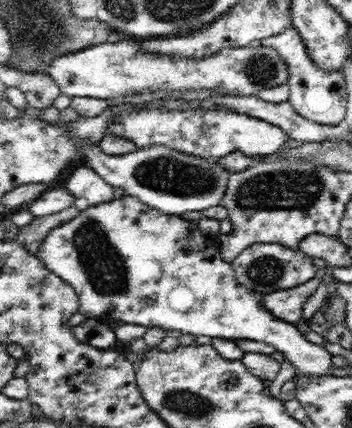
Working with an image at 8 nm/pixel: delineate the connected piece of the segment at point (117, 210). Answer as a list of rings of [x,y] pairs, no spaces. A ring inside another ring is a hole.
[[[124,194],[120,198],[111,199],[107,202],[100,202],[95,206],[83,210],[82,214],[73,222],[67,225],[59,226],[55,230],[49,232],[49,236],[41,250],[39,250],[39,257],[43,258],[45,265],[49,269],[55,271],[65,281],[71,283],[71,286],[79,294],[79,300],[81,301],[80,311],[83,314],[87,314],[89,317],[105,316],[107,314],[108,322],[123,320],[123,323],[139,323],[148,327],[162,328],[164,331],[181,331],[183,334],[194,334],[196,337],[205,335],[210,337],[223,337],[224,339],[232,338],[244,338],[249,340],[256,340],[257,342],[264,342],[269,344],[271,349],[278,350],[284,354],[284,358],[288,360],[292,365],[295,372],[295,377],[300,378],[325,378],[327,376],[333,376],[335,374],[335,366],[333,365],[333,355],[325,349],[321,344],[315,344],[305,339],[304,334],[297,328],[297,324],[286,323],[273,318],[258,308],[258,296],[253,292],[249,292],[246,288],[243,288],[236,279],[236,274],[232,269],[232,266],[222,259],[220,254],[220,241],[218,238],[207,238],[202,232],[199,226],[200,222],[195,220],[189,220],[189,218],[181,218],[179,215],[167,215],[158,212],[150,206],[143,204],[134,195]]]

